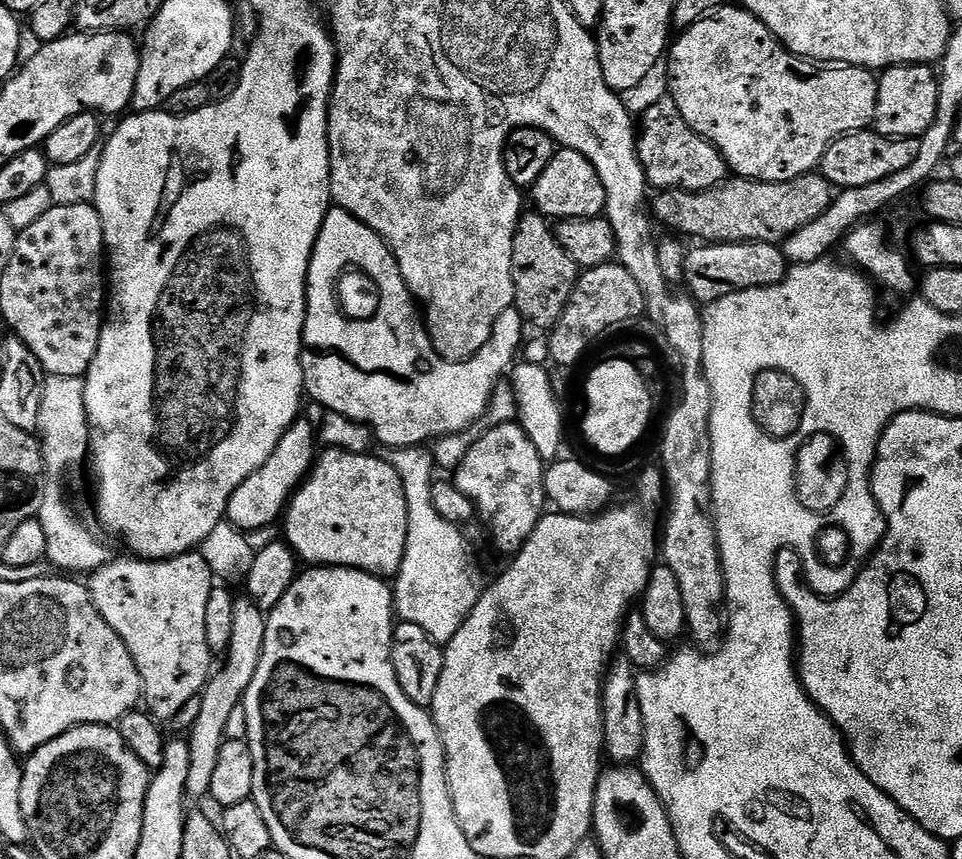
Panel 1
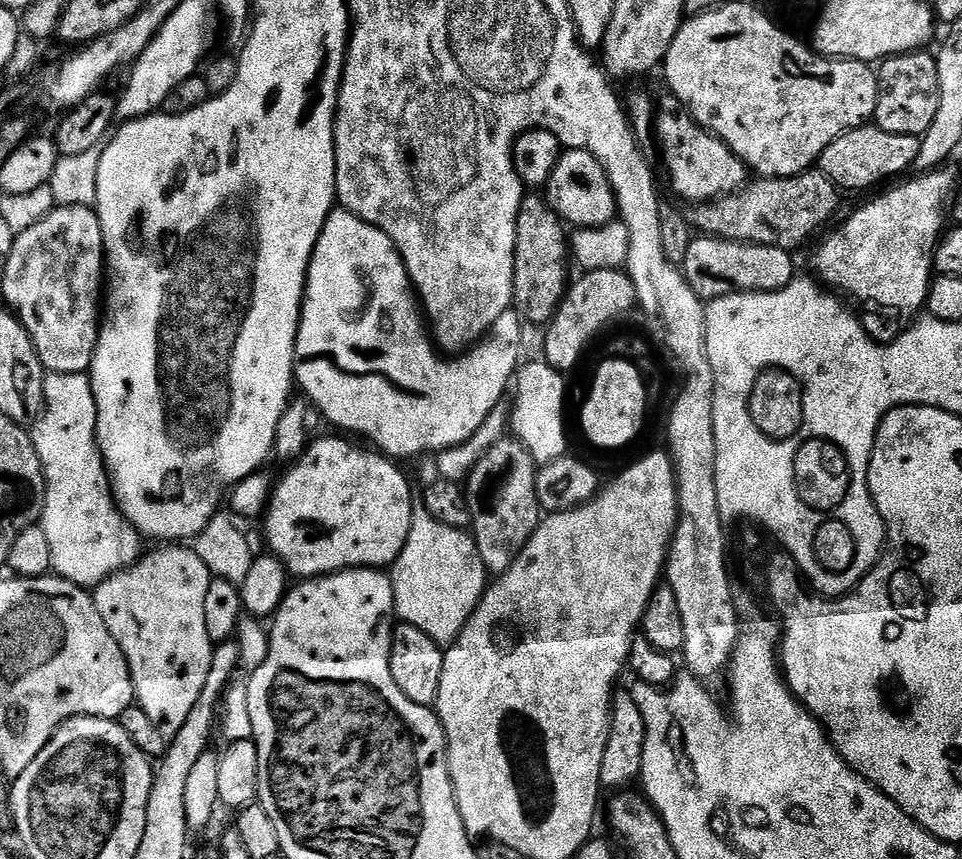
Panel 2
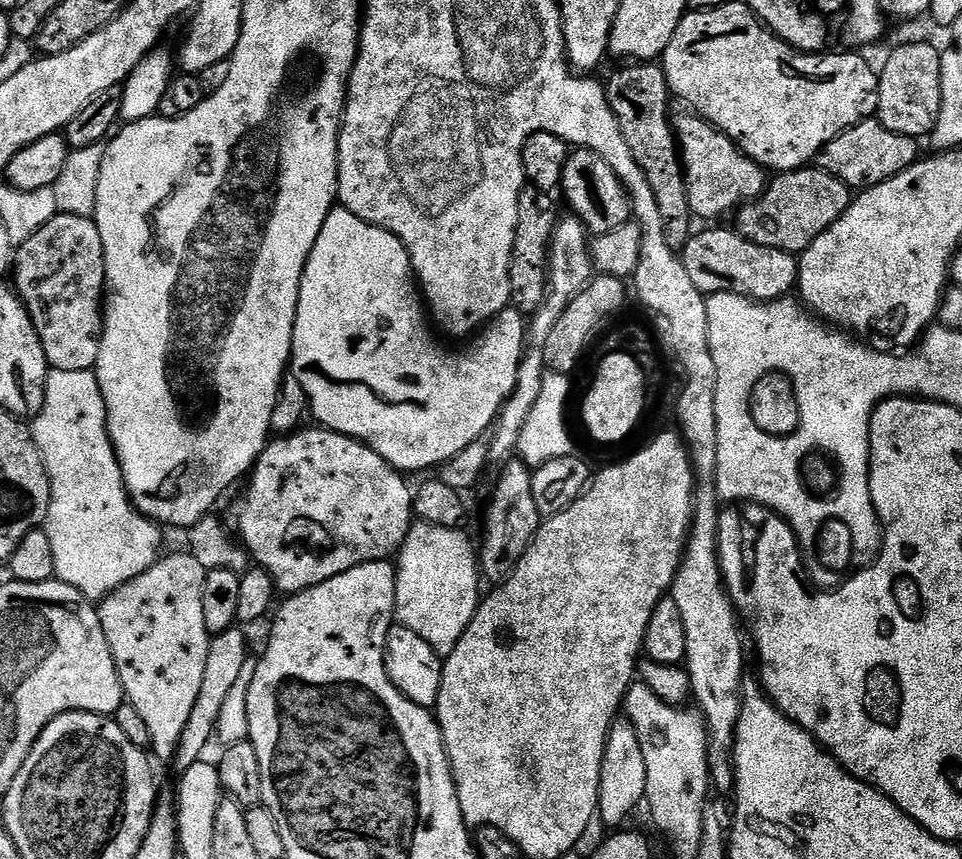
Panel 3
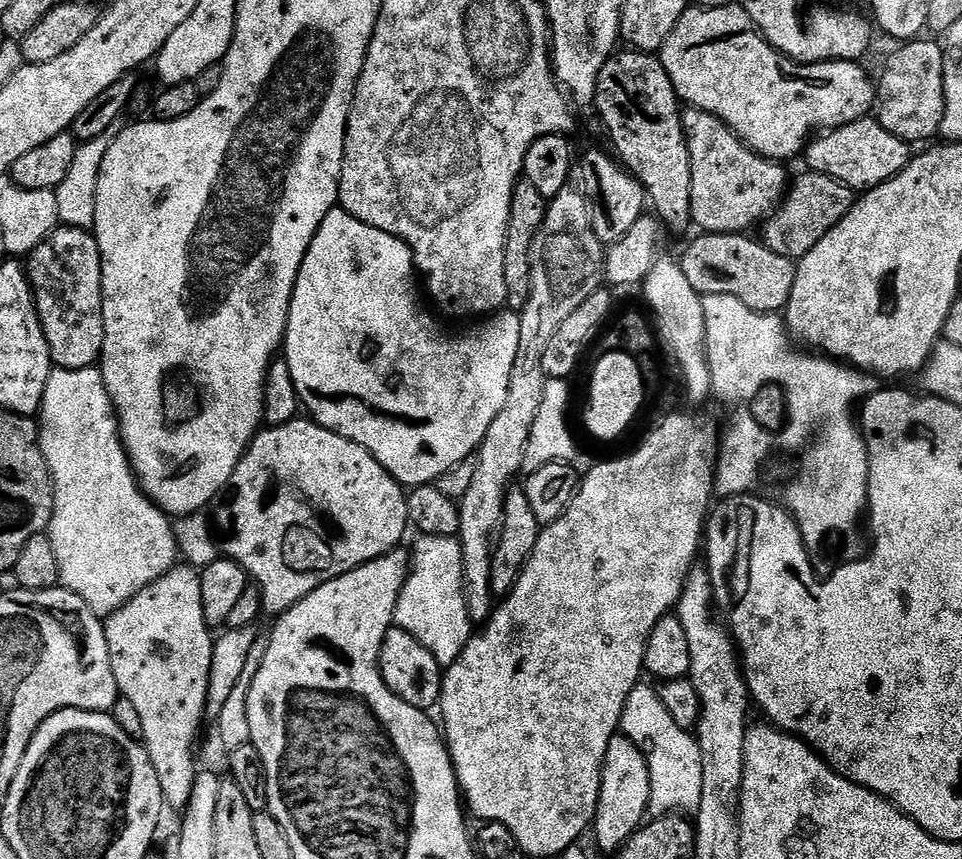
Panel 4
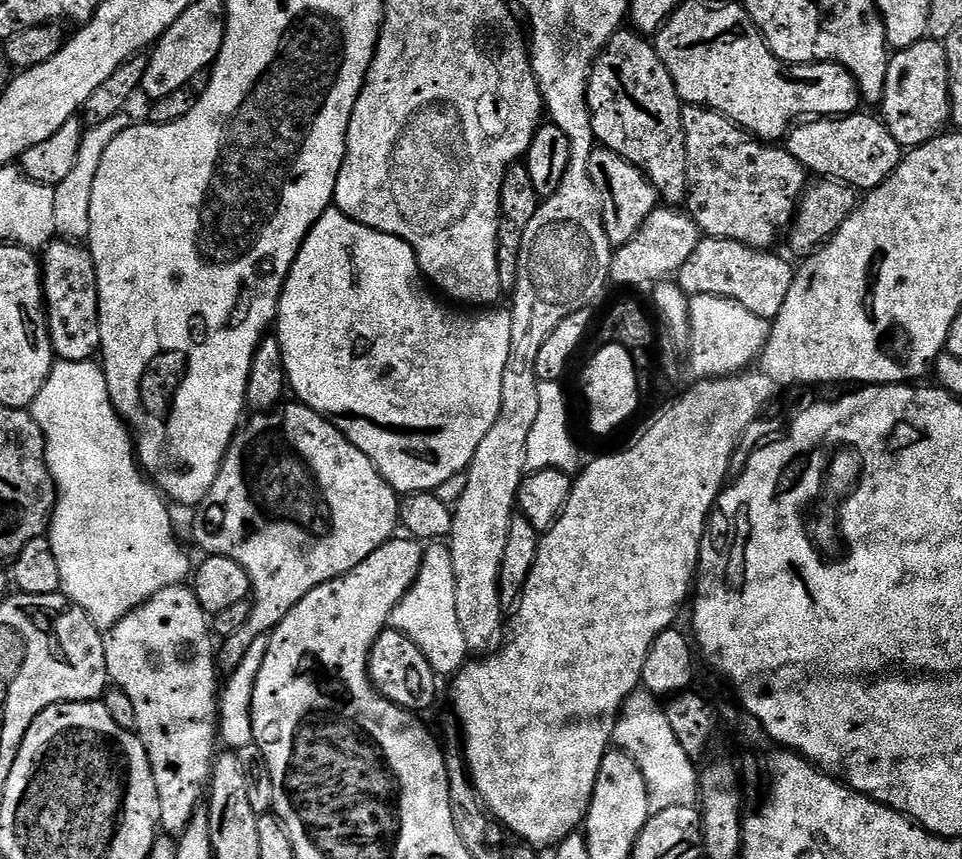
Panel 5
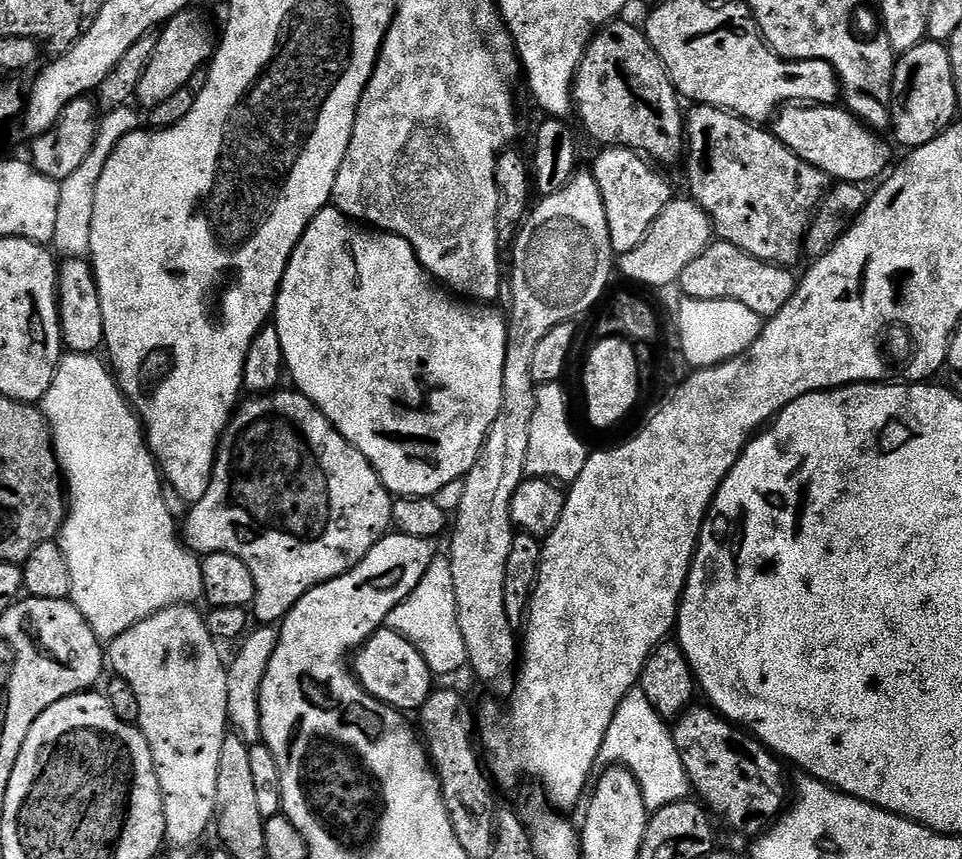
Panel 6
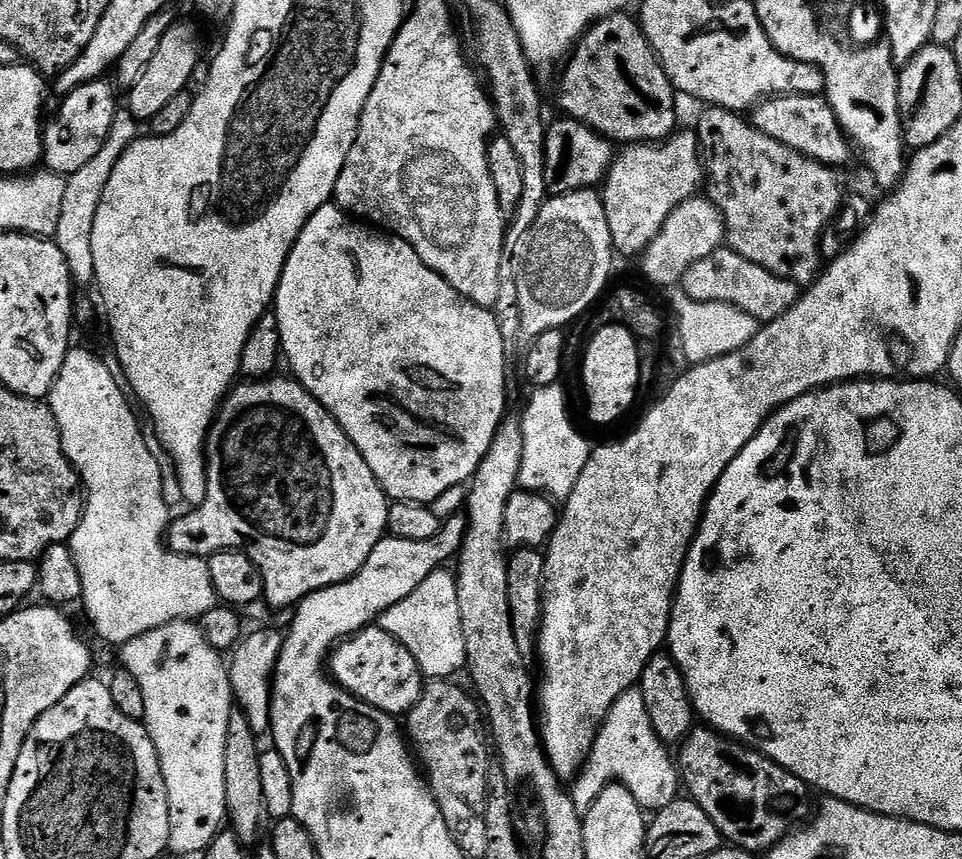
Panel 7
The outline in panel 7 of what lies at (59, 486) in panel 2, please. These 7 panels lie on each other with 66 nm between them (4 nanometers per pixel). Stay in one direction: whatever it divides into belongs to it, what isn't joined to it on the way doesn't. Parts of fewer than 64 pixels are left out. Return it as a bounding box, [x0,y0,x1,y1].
[50,350,218,646]

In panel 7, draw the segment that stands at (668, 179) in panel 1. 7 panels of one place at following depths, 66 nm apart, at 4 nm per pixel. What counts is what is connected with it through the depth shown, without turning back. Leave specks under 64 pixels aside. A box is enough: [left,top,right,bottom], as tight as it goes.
[694,106,846,286]

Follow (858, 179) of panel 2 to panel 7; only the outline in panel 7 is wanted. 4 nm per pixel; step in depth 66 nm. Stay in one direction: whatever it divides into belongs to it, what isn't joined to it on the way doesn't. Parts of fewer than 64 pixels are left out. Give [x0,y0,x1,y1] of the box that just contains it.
[750,94,854,169]

